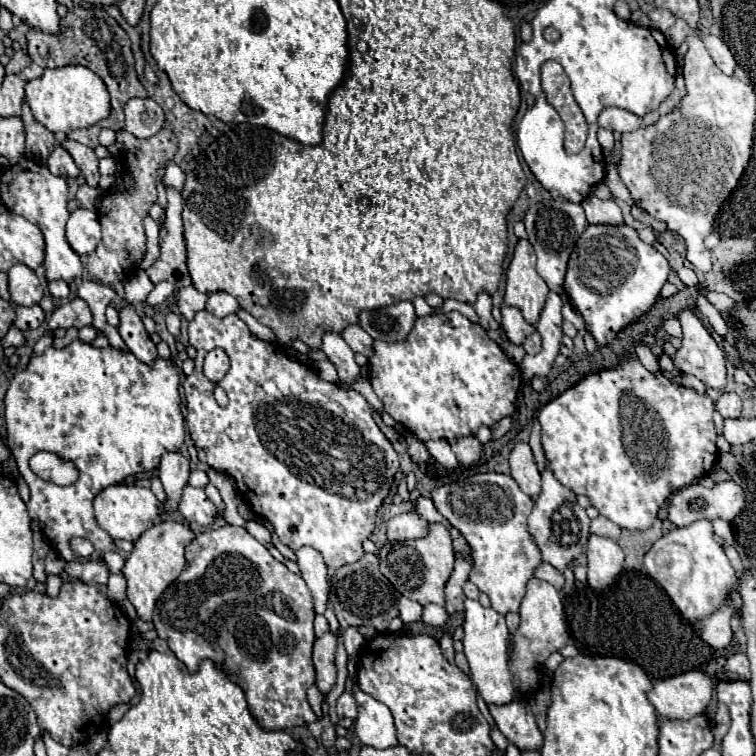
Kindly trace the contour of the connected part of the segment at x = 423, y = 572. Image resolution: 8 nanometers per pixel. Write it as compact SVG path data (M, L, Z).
M431 524L429 534L425 538L417 540L405 540L405 542L387 542L379 550L379 568L381 574L407 598L419 602L419 604L445 604L445 584L453 572L453 548L451 548L451 536L449 530L443 524Z

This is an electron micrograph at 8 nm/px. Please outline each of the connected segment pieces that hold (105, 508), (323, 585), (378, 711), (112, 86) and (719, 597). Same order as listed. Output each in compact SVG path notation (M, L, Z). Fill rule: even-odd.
M125 484L109 486L101 494L97 494L93 506L95 506L97 524L115 540L123 538L135 542L147 528L151 528L161 520L159 516L161 502L155 498L155 494L149 488L141 488L141 486L125 486Z
M303 546L297 552L297 566L301 570L301 578L305 580L307 588L313 594L315 600L315 612L323 614L327 596L329 596L329 576L327 576L327 566L321 558L321 554L315 548Z
M349 658L347 664L349 676L355 682L355 700L359 704L359 716L355 720L355 736L361 740L361 744L365 746L373 746L373 748L393 748L397 746L397 734L395 734L395 724L393 724L393 716L389 712L389 708L381 702L377 702L375 698L371 698L369 694L365 694L359 686L357 686L357 658Z
M73 6L73 8L69 8L67 16L61 20L61 26L63 26L63 34L59 34L59 36L37 32L31 28L27 32L27 52L29 52L29 58L35 64L39 64L41 68L61 68L61 66L69 66L69 64L79 64L79 66L93 70L97 76L103 78L103 82L107 84L109 94L111 94L109 118L101 120L99 124L95 124L91 128L73 130L71 134L67 134L67 138L71 138L71 140L77 140L91 148L97 148L99 146L97 136L103 128L111 128L111 130L123 128L123 106L127 104L127 100L133 96L145 98L147 92L135 74L135 62L133 62L127 34L103 8Z
M697 520L687 528L675 528L661 536L645 554L645 568L661 584L673 606L693 628L699 628L703 618L719 610L725 596L737 584L735 570L721 550L721 544L715 542L713 524L709 520ZM679 548L687 552L679 552Z

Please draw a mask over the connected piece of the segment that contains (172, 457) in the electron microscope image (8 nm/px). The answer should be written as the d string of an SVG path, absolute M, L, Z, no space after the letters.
M169 452L161 458L159 480L167 494L167 500L163 502L163 512L177 510L187 478L189 478L189 460L181 452Z

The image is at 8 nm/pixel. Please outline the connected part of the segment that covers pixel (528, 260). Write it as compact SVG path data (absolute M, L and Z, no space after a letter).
M519 240L515 246L515 256L507 270L505 304L521 310L529 324L539 320L541 308L545 306L549 288L545 280L535 270L535 252L529 240Z

